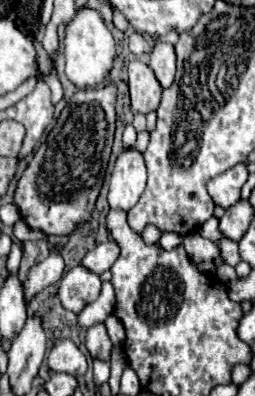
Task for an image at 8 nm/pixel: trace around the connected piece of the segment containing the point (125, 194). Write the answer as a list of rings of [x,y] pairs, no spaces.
[[[124,149],[114,165],[108,189],[108,203],[112,209],[130,211],[144,193],[148,173],[144,167],[144,155],[140,151]]]

